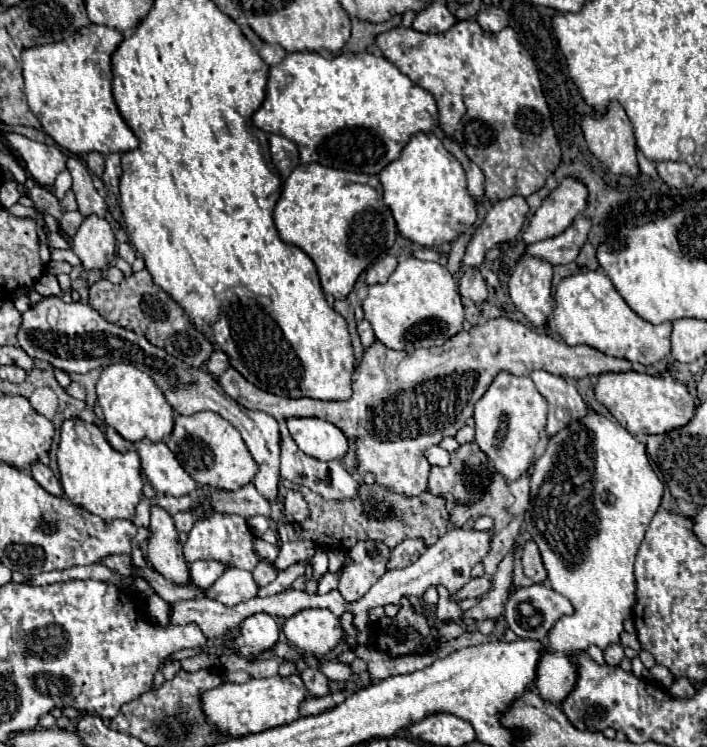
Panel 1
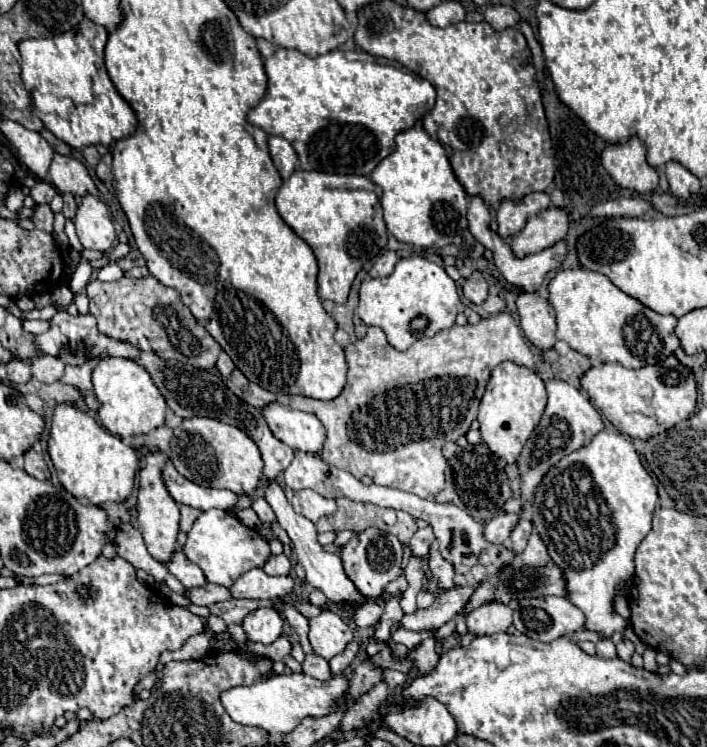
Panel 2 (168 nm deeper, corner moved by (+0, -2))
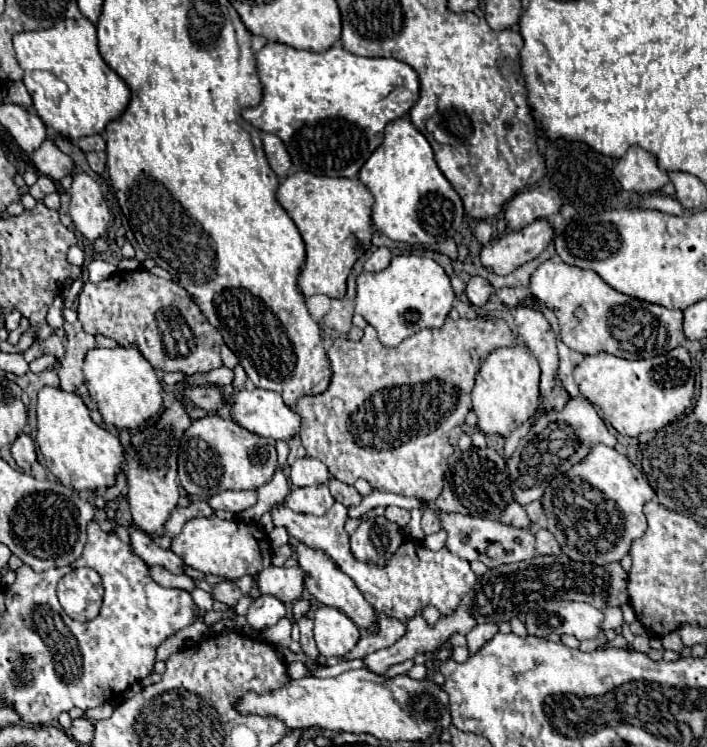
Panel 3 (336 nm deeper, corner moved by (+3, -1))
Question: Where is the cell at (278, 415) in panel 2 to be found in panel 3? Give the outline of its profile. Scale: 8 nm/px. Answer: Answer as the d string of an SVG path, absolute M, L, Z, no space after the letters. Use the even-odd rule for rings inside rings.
M241 389L237 391L235 395L229 397L231 405L229 405L229 413L231 413L231 419L235 423L239 423L241 427L249 429L251 433L255 435L261 435L261 437L269 437L269 439L289 439L293 435L299 433L299 427L301 427L301 417L291 411L279 393L275 391L267 391L267 389Z

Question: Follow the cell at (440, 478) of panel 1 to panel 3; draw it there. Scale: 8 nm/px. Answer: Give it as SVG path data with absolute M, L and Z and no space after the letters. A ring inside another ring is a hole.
M471 447L467 451L455 449L455 453L449 457L447 483L443 487L443 493L435 501L439 511L499 519L507 503L511 501L513 501L513 491L509 485L507 463L497 451L477 449L477 447ZM493 505L495 505L495 517L493 517Z

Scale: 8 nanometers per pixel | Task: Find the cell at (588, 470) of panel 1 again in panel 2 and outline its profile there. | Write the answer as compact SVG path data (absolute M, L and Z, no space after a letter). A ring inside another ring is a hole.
M602 430L590 444L574 450L568 456L562 456L554 468L542 478L534 492L532 502L532 520L534 528L544 540L550 558L564 572L566 580L566 598L576 604L584 616L584 630L598 632L600 638L610 638L614 632L622 632L627 620L616 614L616 590L620 582L630 582L634 576L634 552L644 536L652 528L652 514L656 510L658 490L652 476L642 466L640 456L636 454L632 440L620 432Z

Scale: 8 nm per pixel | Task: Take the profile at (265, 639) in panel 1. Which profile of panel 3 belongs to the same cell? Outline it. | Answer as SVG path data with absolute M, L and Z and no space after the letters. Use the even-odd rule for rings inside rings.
M261 595L249 607L247 619L249 619L249 623L251 623L253 629L261 631L265 627L275 625L281 617L285 617L285 613L287 613L287 607L285 607L283 601L279 601L273 595Z

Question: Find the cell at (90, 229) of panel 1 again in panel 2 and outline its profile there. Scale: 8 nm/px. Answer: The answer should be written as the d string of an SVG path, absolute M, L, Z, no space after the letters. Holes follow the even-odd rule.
M86 194L76 212L76 234L86 250L110 252L116 242L108 208L92 194Z

